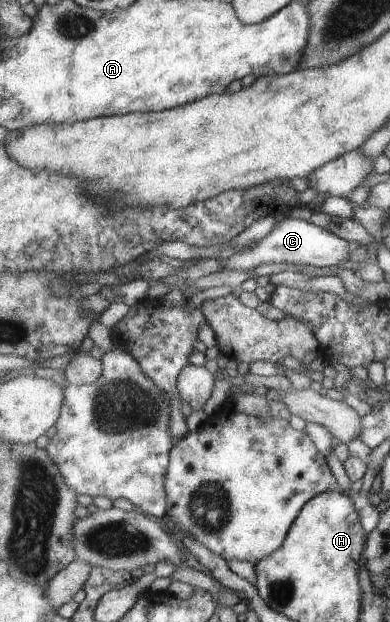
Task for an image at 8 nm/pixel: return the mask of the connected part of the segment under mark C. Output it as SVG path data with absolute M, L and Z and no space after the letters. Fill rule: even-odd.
M286 219L280 220L273 231L266 236L259 245L252 251L237 254L227 260L226 268L232 270L254 269L261 264L290 262L301 265L313 265L318 267L324 266L343 266L351 254L355 252L359 244L353 241L345 240L314 223L309 223L302 219Z

